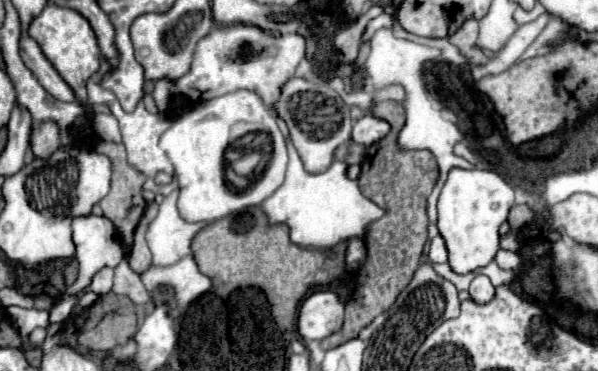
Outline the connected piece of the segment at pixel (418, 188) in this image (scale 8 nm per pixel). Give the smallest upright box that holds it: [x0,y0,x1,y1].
[322,100,438,348]

